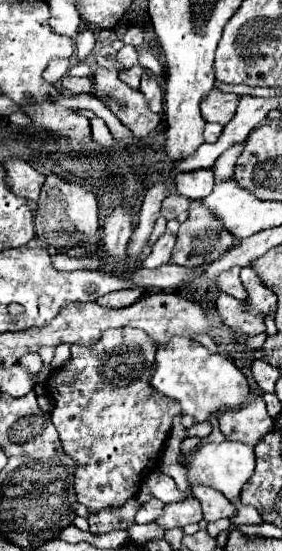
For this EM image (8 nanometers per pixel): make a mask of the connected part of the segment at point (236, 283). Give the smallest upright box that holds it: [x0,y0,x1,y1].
[218,266,248,300]

